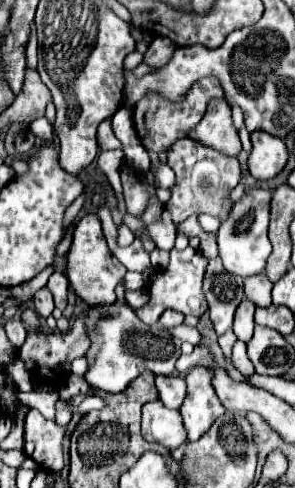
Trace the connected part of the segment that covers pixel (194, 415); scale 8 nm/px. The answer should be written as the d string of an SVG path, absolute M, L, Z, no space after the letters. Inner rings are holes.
M193 368L187 374L187 400L179 410L185 422L187 440L199 440L211 424L223 414L223 404L215 396L211 388L211 370L207 368Z

